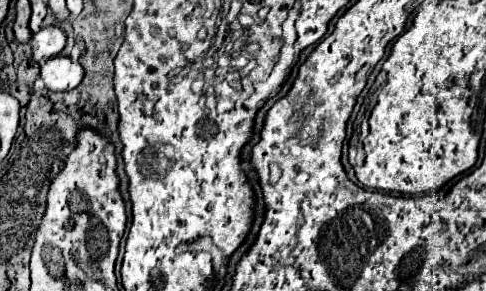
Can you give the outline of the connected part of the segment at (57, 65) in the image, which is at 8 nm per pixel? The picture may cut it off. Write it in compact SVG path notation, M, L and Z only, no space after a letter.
M53 57L41 63L39 77L49 91L67 91L81 83L83 67L69 57Z

